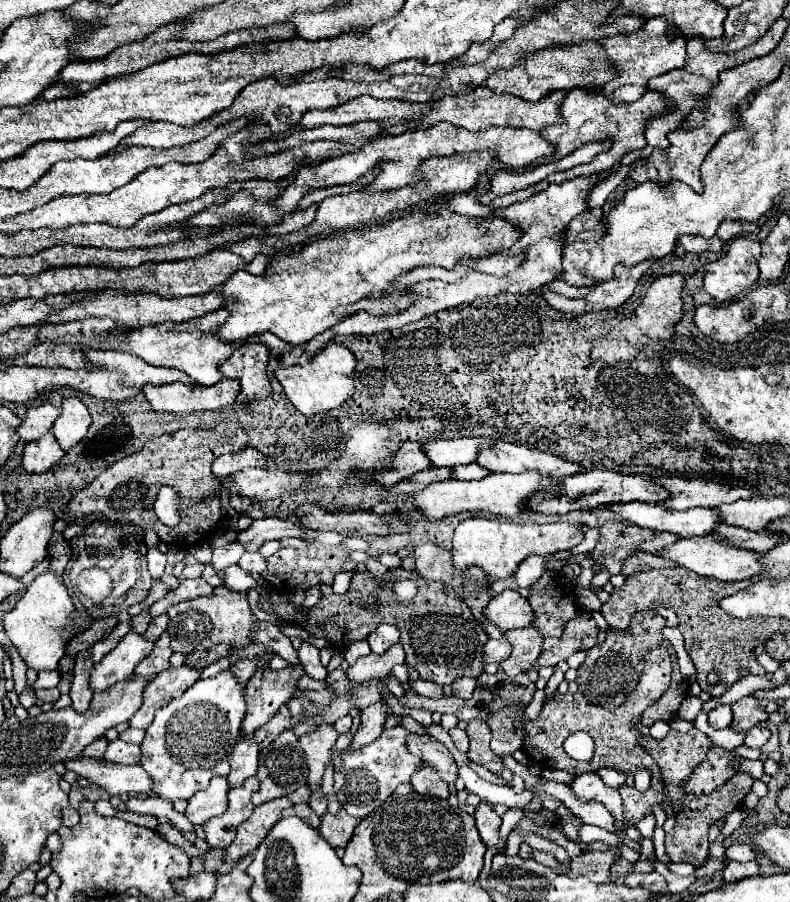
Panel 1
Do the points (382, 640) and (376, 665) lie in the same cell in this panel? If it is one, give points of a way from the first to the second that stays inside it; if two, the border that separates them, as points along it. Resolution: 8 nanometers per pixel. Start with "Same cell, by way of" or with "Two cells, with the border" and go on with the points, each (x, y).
Two cells, with the border (371, 653), (379, 655), (385, 654), (394, 644), (396, 644), (396, 642), (401, 641)

